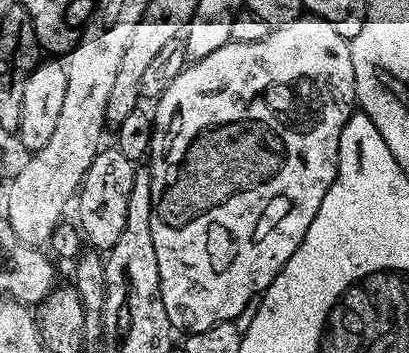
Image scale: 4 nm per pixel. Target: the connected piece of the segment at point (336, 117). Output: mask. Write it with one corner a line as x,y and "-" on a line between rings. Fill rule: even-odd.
301,17
289,23
273,26
268,35
262,37
262,41
250,41
249,43
233,43
230,41
226,45
222,45
222,49
214,49
214,53
210,53
210,57
202,57
189,62
184,71
178,73
178,77
174,77
174,81
170,81
170,89
166,89
166,93
162,93
159,99
155,100
154,107
156,107
156,111
154,110
152,115
152,149
150,152
150,160
152,159
152,164
150,164
152,172
152,216
150,217
150,229
154,233
154,254
158,256
158,277
160,278
162,305
166,305
166,317
170,321
173,332
180,333
180,331
184,331
183,333
193,335
194,333
202,333
219,323
230,323
239,320
242,309
249,307
253,300
272,284
274,277
286,265
286,261
290,261
290,257
298,249
298,245
302,245
302,237
306,237
306,229
310,229
310,221
314,221
314,217
318,213
318,205
322,205
322,197
326,197
326,193
334,181
338,161
340,160
342,129
349,117
354,113
356,106
352,44
334,30
334,25
330,25
330,21
322,21
315,17

